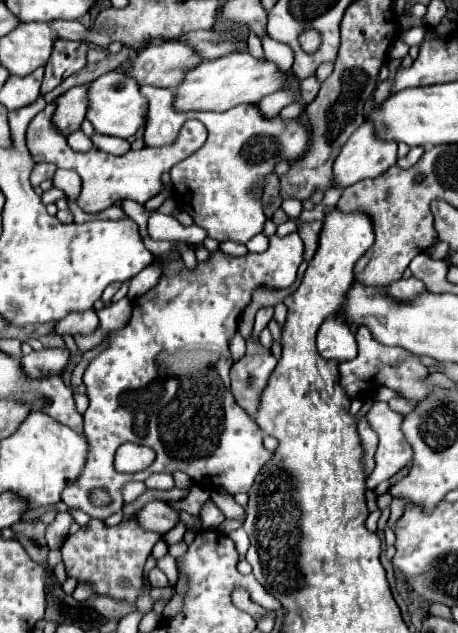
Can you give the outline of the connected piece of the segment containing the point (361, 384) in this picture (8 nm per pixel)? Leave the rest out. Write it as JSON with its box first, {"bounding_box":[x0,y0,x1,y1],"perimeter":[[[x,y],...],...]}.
{"bounding_box":[339,327,433,399],"perimeter":[[[363,327],[357,329],[357,345],[359,345],[359,355],[353,361],[339,365],[339,383],[349,397],[385,385],[405,395],[407,399],[423,399],[433,389],[423,381],[427,377],[427,367],[421,365],[419,357],[413,357],[409,351],[377,343],[375,339],[371,339],[371,335],[367,335],[367,331],[363,331]]]}

